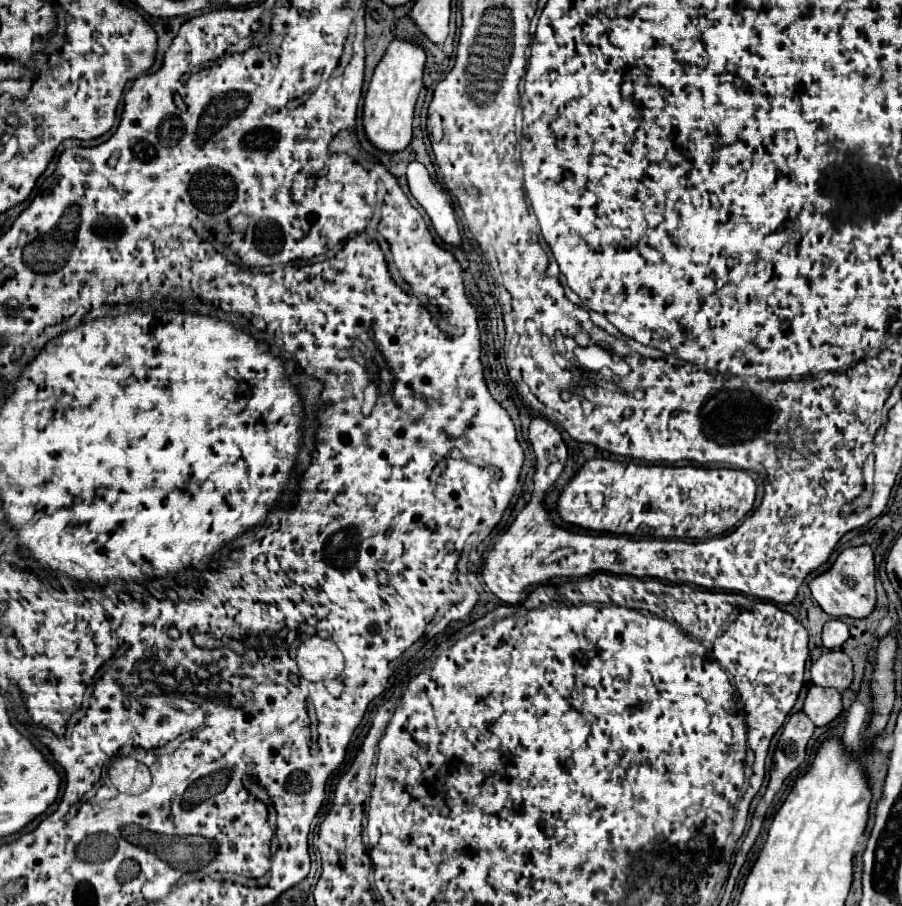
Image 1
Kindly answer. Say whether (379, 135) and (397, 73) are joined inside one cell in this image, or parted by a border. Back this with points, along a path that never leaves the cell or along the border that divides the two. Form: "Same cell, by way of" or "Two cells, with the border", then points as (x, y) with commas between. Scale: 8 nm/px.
Same cell, by way of (390, 130)

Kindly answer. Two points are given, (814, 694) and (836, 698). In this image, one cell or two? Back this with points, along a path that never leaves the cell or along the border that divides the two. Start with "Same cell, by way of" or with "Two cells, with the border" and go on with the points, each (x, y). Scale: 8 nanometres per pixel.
Same cell, by way of (826, 703)

